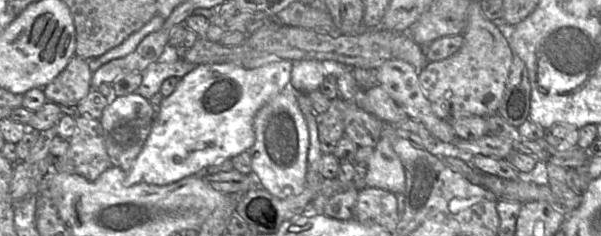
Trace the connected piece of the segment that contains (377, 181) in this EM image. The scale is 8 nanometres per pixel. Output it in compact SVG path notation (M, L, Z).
M380 139L366 168L365 185L394 194L405 191L405 171L399 156L387 139Z

